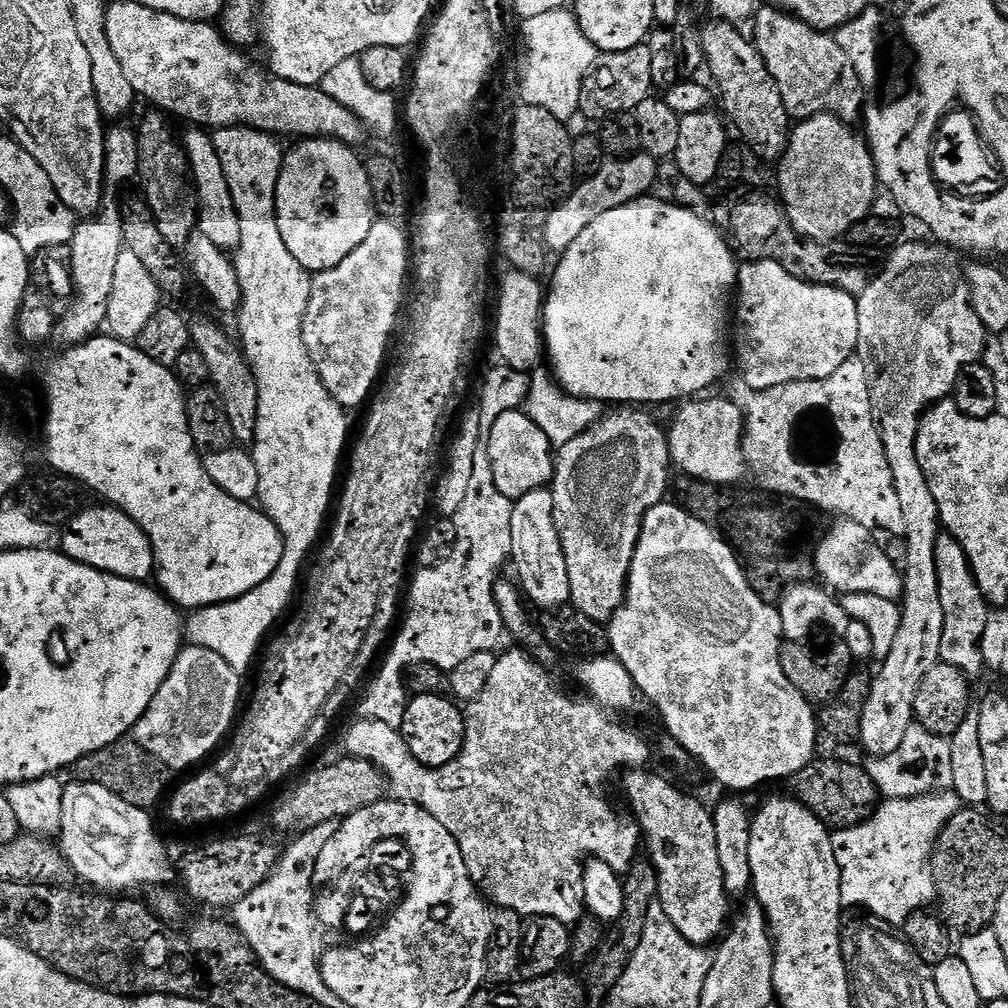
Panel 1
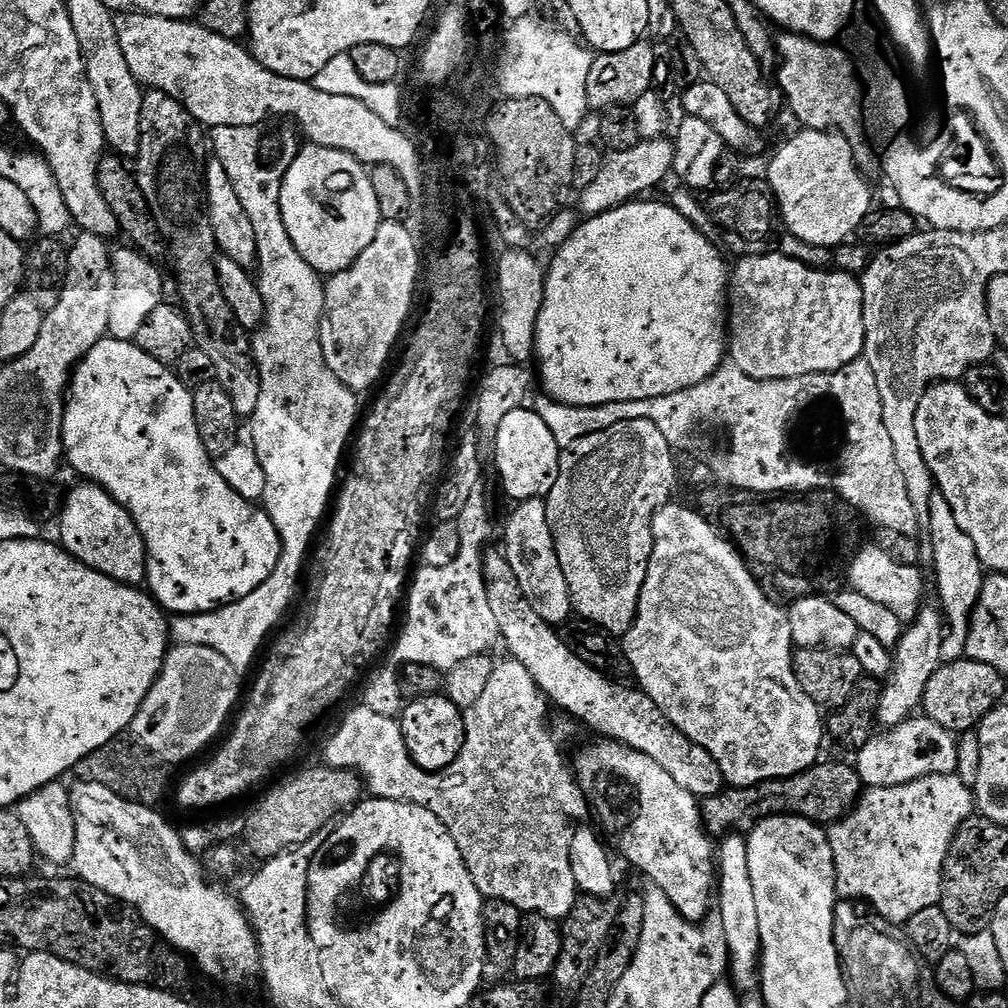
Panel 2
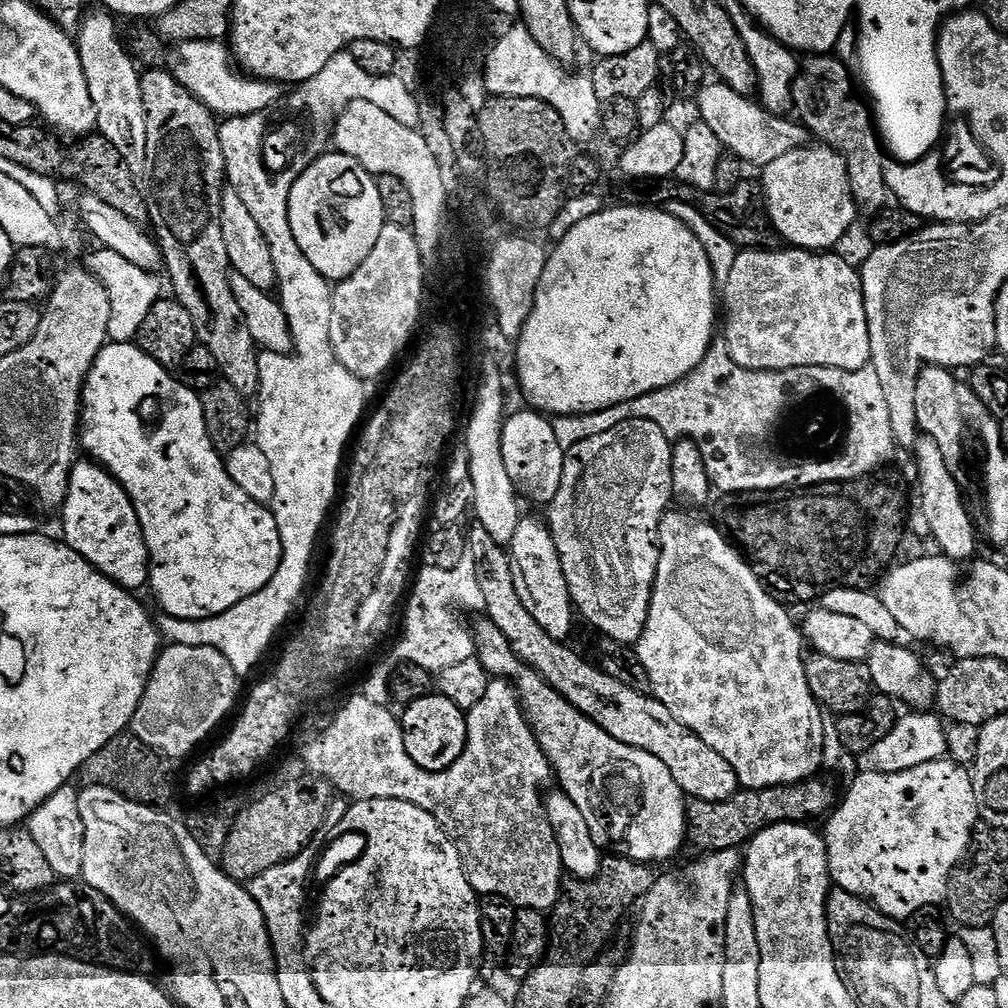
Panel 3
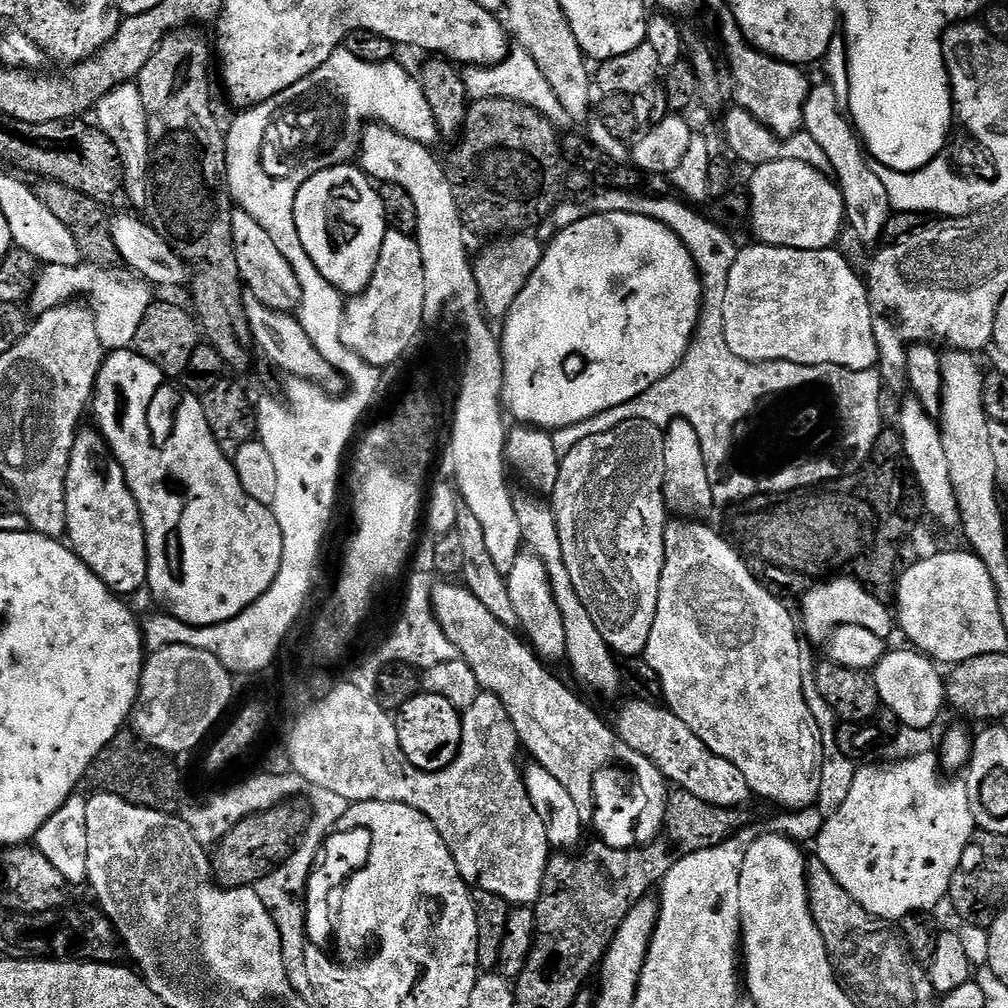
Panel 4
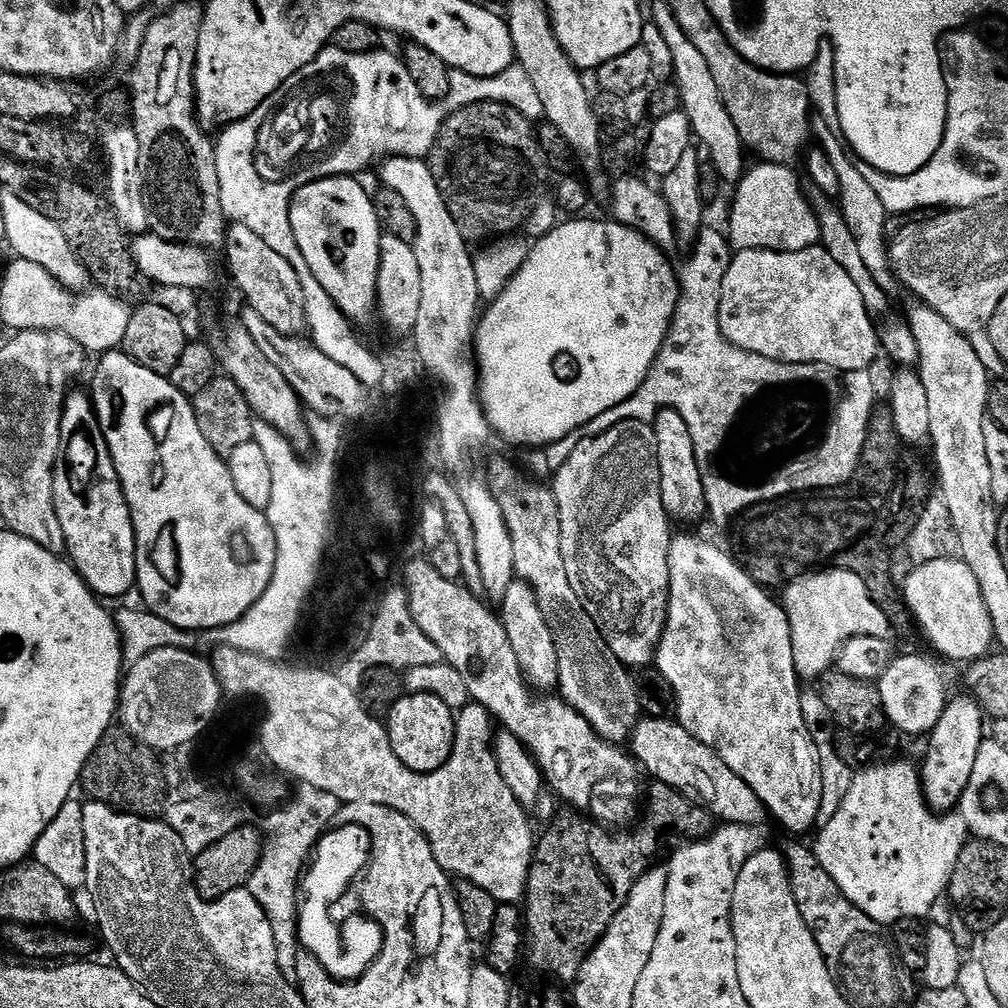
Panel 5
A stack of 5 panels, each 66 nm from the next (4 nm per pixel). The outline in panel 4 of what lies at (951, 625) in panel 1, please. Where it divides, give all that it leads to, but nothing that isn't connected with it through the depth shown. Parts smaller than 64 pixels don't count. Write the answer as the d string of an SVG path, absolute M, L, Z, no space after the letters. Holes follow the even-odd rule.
M908 398L900 412L900 428L904 442L903 457L913 476L921 481L921 492L924 493L924 511L930 517L933 516L944 530L956 530L960 528L960 507L958 498L954 494L954 482L950 478L950 466L944 451L941 427L925 411L919 400Z

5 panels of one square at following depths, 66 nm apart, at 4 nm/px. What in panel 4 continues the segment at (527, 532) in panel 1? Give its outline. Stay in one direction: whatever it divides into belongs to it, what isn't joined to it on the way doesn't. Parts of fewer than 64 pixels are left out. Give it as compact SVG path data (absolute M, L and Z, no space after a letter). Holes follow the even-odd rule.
M524 550L514 562L513 569L506 579L510 590L510 602L514 602L514 614L518 614L518 628L526 637L527 643L536 655L545 661L563 661L566 656L566 626L562 622L562 614L556 601L554 581L548 577L546 566L535 552Z

